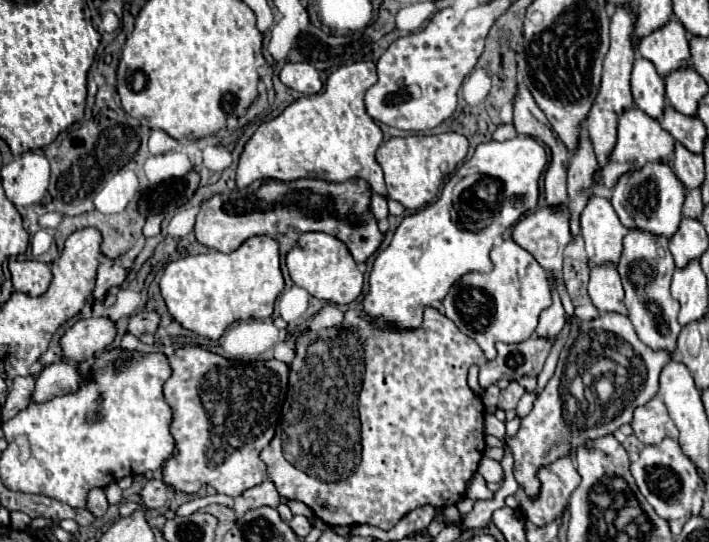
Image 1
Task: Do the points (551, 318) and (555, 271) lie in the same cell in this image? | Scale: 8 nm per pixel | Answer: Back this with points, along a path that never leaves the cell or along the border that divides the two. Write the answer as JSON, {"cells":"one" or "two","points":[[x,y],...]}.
{"cells":"two","points":[[550,278],[554,279],[557,283],[561,302],[566,312],[566,327],[555,338]]}

